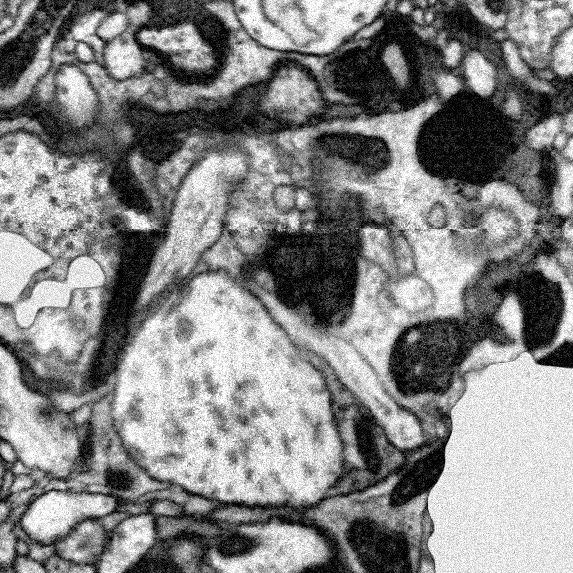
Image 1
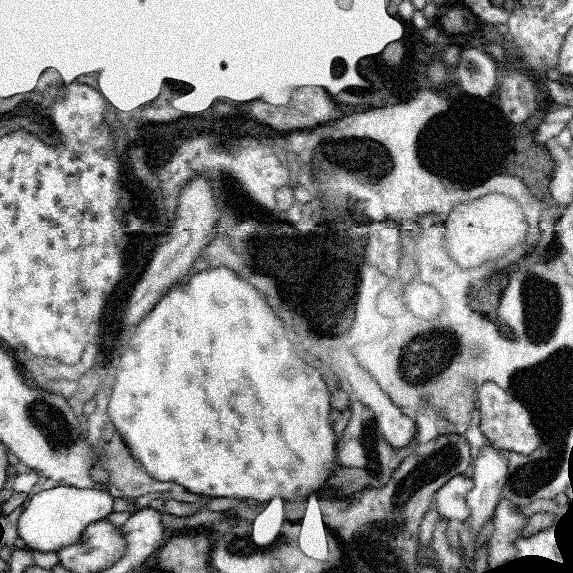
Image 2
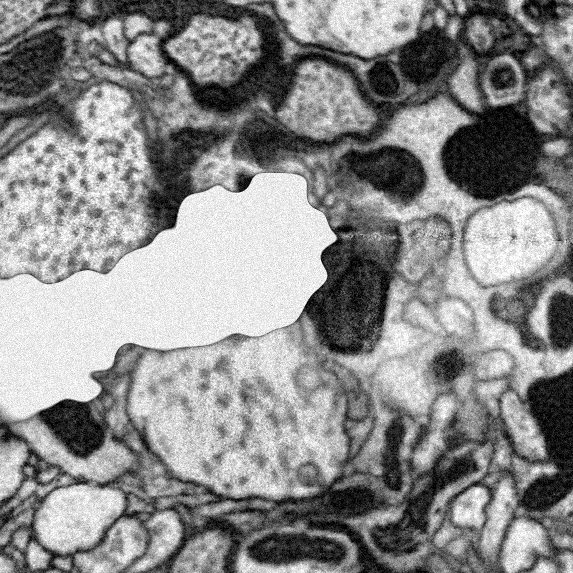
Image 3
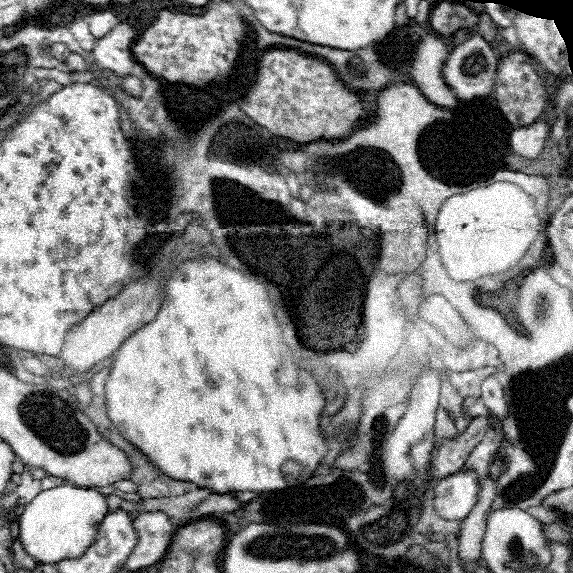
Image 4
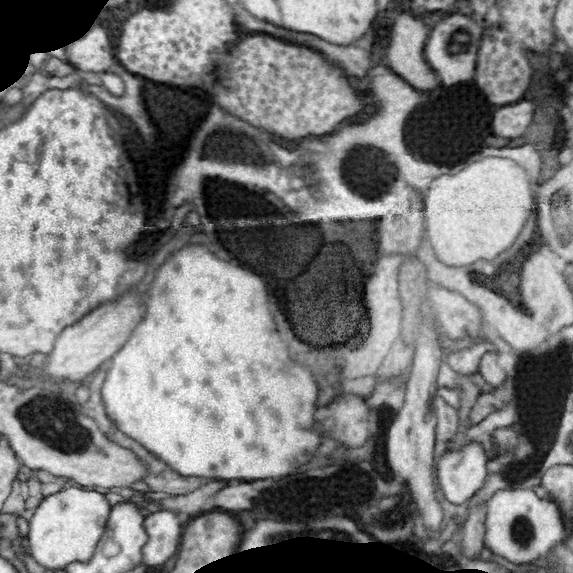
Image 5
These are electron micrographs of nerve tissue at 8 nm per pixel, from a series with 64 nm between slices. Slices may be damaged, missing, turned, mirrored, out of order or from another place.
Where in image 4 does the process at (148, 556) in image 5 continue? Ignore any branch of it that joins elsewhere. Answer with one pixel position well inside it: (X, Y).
(156, 531)

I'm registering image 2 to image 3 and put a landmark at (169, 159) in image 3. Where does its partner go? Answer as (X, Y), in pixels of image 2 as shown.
(142, 159)

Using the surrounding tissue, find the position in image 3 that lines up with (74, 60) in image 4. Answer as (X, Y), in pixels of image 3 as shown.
(104, 58)

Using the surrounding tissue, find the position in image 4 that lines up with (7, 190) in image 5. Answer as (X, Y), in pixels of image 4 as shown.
(19, 185)

